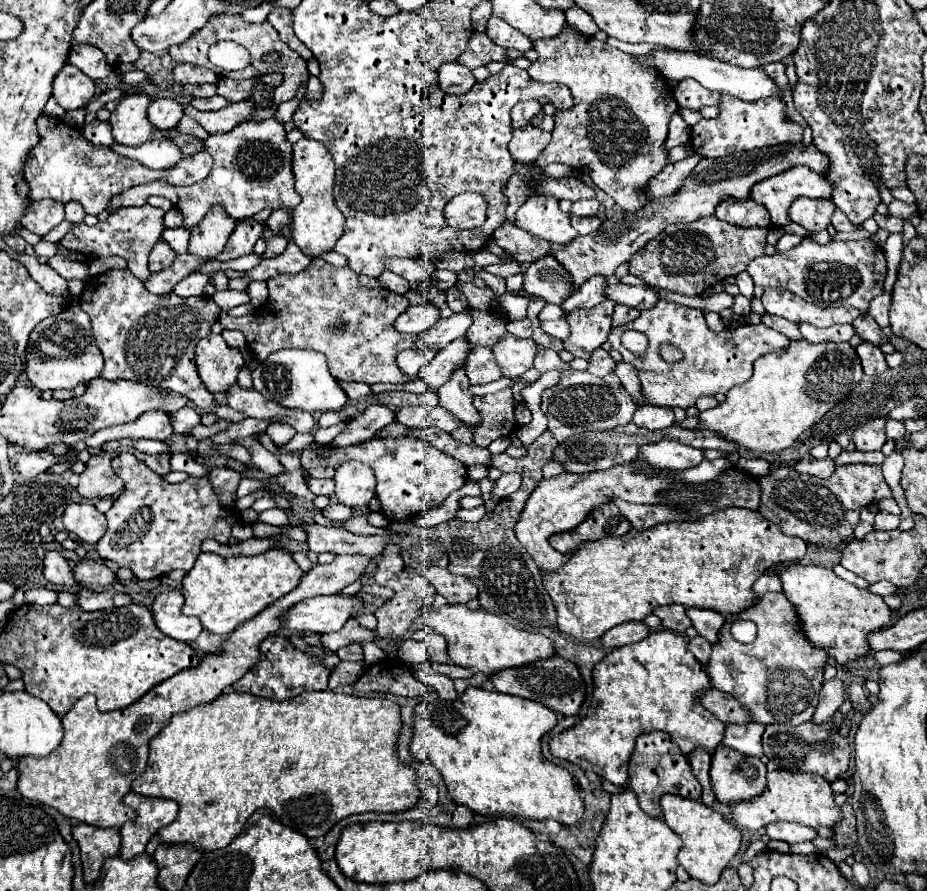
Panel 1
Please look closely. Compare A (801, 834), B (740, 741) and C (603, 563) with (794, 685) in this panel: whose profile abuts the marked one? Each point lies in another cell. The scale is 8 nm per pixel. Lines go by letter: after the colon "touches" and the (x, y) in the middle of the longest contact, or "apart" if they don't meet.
A: apart
B: touches (758, 722)
C: touches (746, 608)

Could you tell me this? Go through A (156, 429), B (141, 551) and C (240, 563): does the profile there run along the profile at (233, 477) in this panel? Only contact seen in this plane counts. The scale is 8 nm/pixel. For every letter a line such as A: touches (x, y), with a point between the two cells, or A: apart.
A: apart
B: touches (217, 494)
C: apart

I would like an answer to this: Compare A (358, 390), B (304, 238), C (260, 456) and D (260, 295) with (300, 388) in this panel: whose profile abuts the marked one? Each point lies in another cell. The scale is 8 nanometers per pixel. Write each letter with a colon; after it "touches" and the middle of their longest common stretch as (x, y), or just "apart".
A: touches (344, 391)
B: apart
C: apart
D: apart

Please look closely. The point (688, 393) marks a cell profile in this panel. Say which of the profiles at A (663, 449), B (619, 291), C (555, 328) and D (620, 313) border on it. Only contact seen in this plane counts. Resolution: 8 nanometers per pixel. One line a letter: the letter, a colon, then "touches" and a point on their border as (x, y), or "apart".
A: apart
B: touches (651, 306)
C: apart
D: touches (628, 321)

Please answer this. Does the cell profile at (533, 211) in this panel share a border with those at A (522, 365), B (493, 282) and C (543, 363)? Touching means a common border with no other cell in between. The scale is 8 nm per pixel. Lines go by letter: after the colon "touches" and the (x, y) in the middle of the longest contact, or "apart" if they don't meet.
A: apart
B: apart
C: apart

